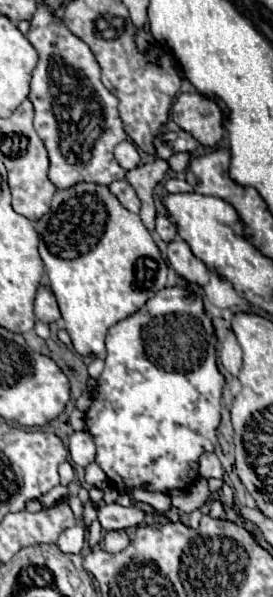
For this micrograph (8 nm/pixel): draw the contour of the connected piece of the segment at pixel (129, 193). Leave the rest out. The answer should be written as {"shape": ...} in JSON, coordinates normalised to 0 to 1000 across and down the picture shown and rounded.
{"shape":[[[432,302],[432,305],[410,305],[403,308],[403,318],[432,328],[432,335],[447,338],[454,348],[469,348],[476,355],[513,355],[513,332],[498,328],[491,315],[476,312],[469,302]]]}

